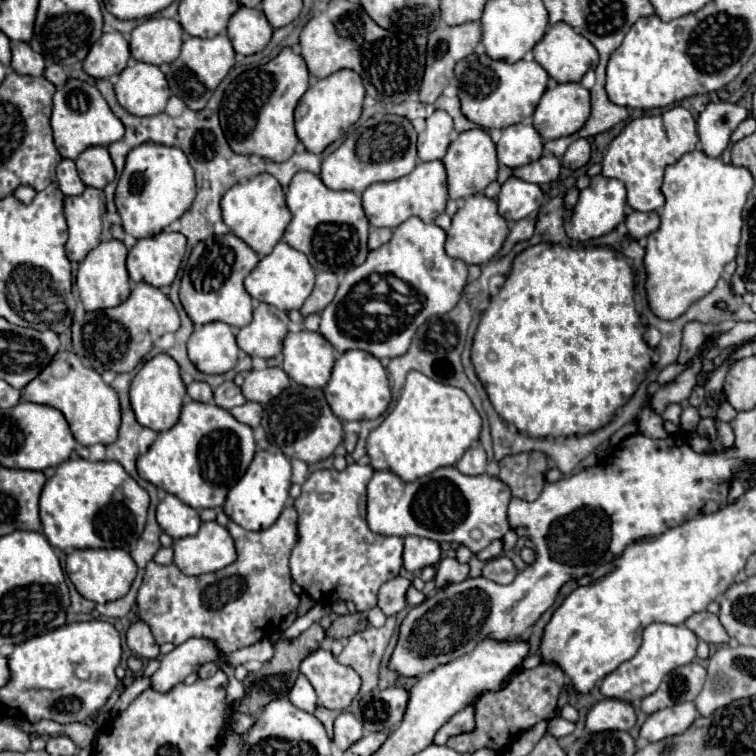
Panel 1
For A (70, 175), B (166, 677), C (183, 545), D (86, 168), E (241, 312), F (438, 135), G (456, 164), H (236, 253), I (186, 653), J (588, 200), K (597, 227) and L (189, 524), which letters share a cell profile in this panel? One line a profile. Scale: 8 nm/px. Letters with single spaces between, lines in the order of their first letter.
A
B I
C
D
E H
F
G
J K
L

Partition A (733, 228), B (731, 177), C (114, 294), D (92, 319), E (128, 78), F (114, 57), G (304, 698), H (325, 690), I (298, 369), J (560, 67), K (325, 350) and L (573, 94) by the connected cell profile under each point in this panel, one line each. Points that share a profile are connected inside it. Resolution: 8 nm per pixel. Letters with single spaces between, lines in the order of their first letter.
A B
C
D
E
F
G
H
I K
J
L

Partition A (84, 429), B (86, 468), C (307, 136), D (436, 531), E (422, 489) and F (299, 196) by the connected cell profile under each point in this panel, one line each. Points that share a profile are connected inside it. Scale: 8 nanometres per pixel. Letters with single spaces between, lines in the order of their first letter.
A
B
C
D E
F

